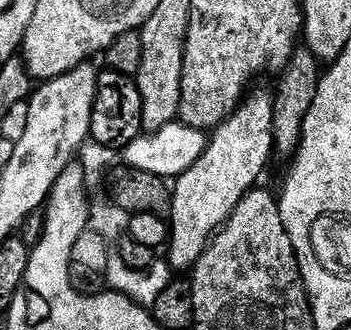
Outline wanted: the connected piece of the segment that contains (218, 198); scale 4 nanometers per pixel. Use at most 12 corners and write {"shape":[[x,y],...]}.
{"shape":[[254,88],[172,186],[167,260],[192,270],[274,156]]}

